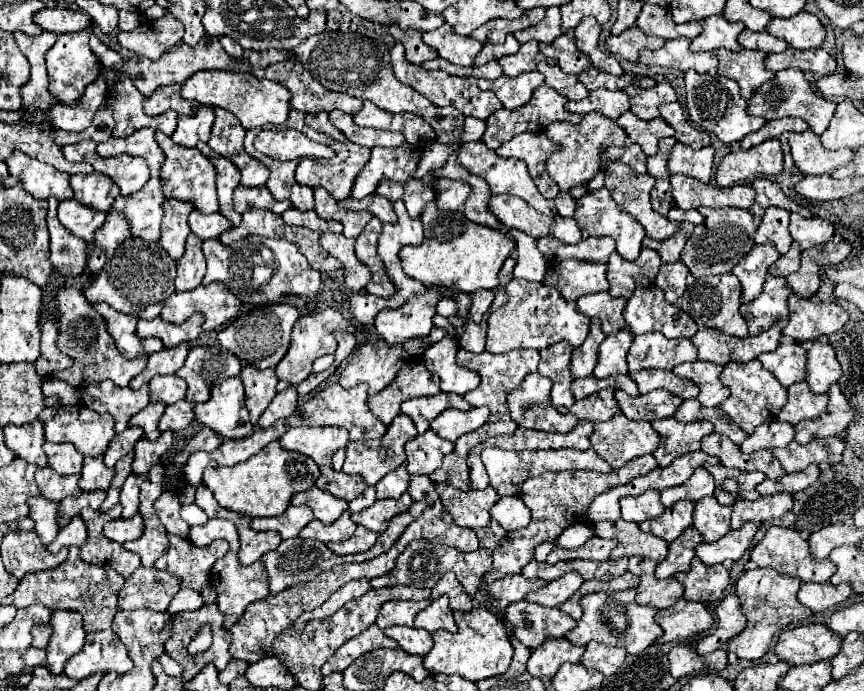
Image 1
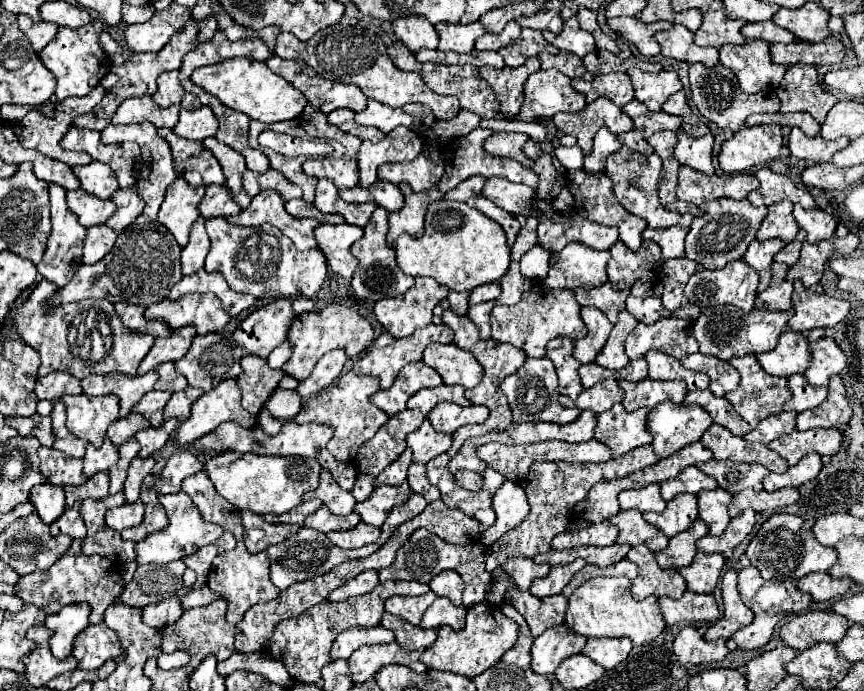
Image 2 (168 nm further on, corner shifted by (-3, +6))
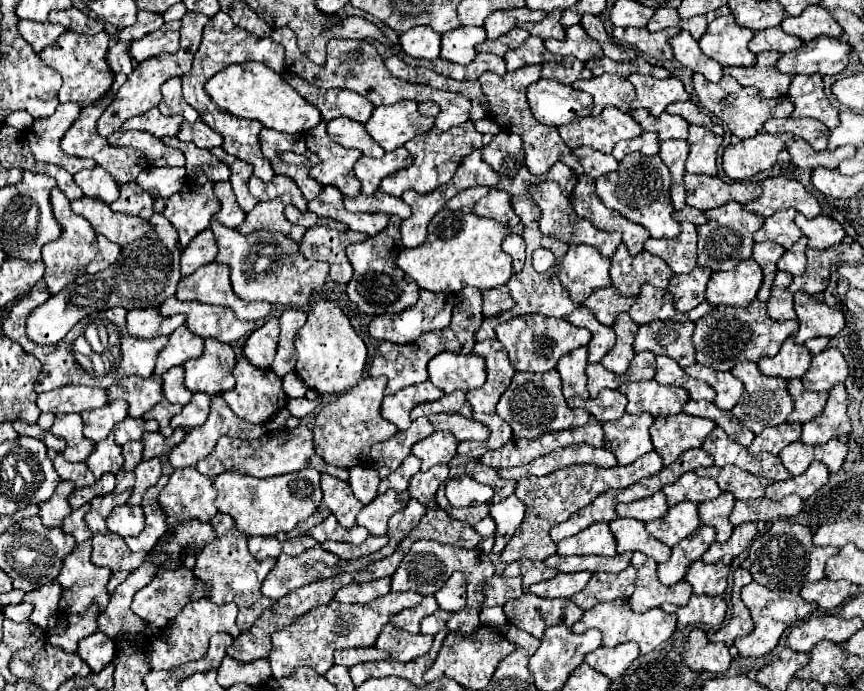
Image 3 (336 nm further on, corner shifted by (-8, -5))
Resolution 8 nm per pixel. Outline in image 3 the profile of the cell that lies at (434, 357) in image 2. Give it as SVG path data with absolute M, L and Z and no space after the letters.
M440 353L428 363L430 381L444 393L474 391L486 383L486 367L480 355Z

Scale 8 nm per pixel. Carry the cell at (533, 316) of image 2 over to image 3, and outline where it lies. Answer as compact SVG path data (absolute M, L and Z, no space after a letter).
M544 315L512 317L496 327L496 337L506 347L512 367L516 371L532 371L532 373L544 373L554 369L562 355L590 343L588 329L574 327L564 317L556 319L556 317L544 317Z

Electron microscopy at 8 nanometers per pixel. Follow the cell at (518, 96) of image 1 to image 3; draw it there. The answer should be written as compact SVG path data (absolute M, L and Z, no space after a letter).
M528 65L528 67L522 67L514 73L506 73L504 77L498 77L496 73L484 73L480 75L480 83L482 83L482 91L484 95L488 97L488 105L490 105L490 115L492 119L504 129L504 131L516 131L522 141L524 141L524 151L526 151L526 163L528 163L528 171L532 171L532 175L546 175L548 169L562 161L566 163L574 175L582 175L584 169L580 167L580 161L576 159L576 155L572 155L572 149L566 147L566 143L560 139L558 128L552 125L544 125L544 123L538 123L528 107L528 101L526 101L526 87L536 83L540 79L540 71L542 67L540 65Z

